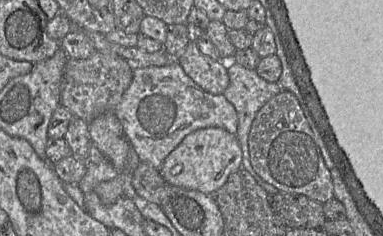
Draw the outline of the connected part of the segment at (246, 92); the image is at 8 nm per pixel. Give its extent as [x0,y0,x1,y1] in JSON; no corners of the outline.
[221,59,283,195]

